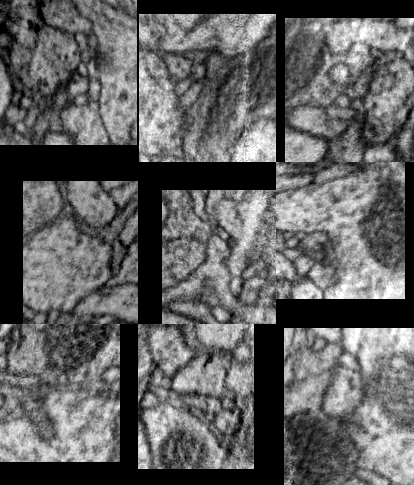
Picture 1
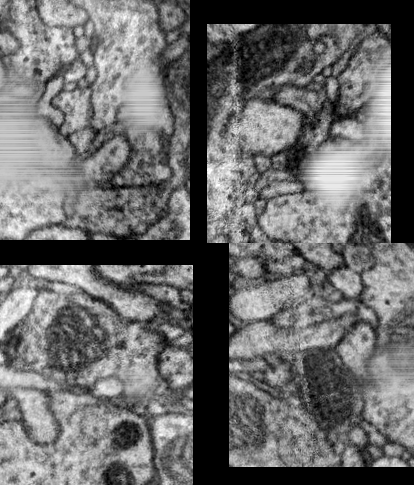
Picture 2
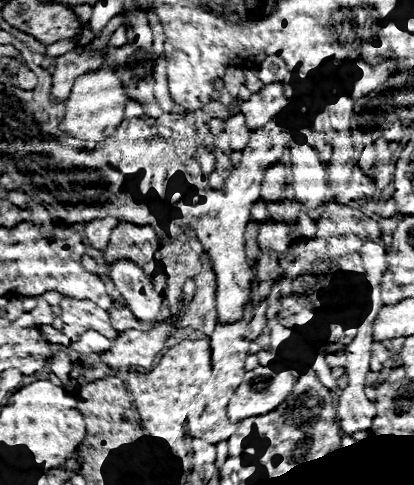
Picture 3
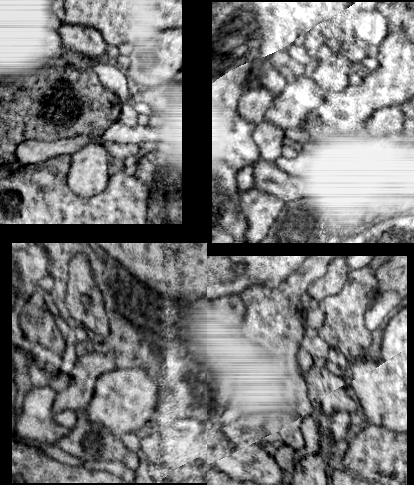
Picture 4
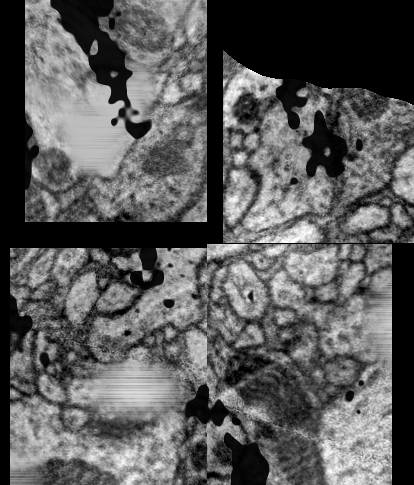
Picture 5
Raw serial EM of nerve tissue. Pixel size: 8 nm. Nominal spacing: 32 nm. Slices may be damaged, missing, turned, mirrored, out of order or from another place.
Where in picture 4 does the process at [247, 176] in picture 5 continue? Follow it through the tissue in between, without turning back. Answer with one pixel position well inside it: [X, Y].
[90, 41]

